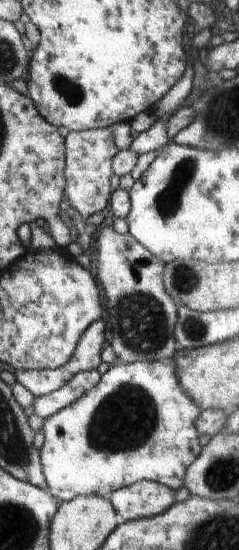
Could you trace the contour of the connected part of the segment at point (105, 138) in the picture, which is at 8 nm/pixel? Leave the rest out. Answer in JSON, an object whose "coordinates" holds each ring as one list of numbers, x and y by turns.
{"coordinates":[[89,129,84,131,70,131,65,139,65,186,64,197,69,206,77,210,83,218,95,212,101,212,111,198,113,190,109,179,113,176,112,160,118,149,113,142,113,130]]}

